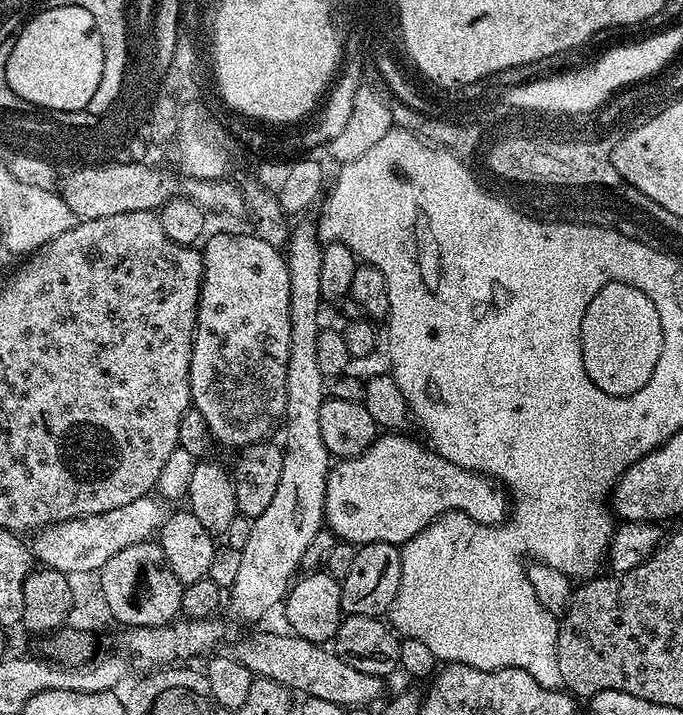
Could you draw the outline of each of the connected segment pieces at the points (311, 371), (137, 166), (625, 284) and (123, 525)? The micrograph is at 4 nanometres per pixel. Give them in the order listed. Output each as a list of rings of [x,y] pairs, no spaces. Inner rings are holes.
[[[302,222],[293,225],[286,245],[287,270],[290,274],[290,360],[287,363],[286,374],[286,410],[284,411],[284,440],[282,439],[283,466],[279,474],[278,489],[274,492],[269,506],[262,514],[253,519],[249,541],[243,547],[241,565],[237,571],[237,579],[230,590],[230,610],[242,619],[254,622],[264,617],[275,605],[276,607],[286,597],[288,589],[300,568],[302,556],[306,547],[323,529],[325,492],[328,473],[332,468],[332,457],[326,450],[319,429],[319,411],[326,399],[326,377],[318,367],[315,357],[318,334],[322,327],[320,321],[321,298],[321,254],[323,243],[317,227],[312,223]]]
[[[103,162],[88,168],[77,167],[68,177],[63,177],[62,197],[66,205],[74,210],[79,221],[94,218],[110,218],[110,214],[130,214],[134,210],[156,212],[173,196],[184,196],[193,200],[199,208],[209,213],[226,213],[245,211],[244,193],[239,187],[227,184],[224,180],[184,180],[180,188],[176,188],[176,180],[168,172],[160,168],[151,168],[142,162],[113,163]]]
[[[628,280],[604,282],[584,306],[584,330],[580,332],[582,350],[586,350],[588,376],[608,392],[630,392],[650,374],[654,362],[664,352],[664,322],[652,292],[642,290]]]
[[[149,494],[134,498],[134,502],[126,502],[126,506],[118,510],[106,510],[106,514],[74,518],[41,528],[31,537],[33,540],[30,540],[30,547],[33,557],[45,568],[53,568],[65,574],[96,574],[103,564],[110,562],[110,558],[118,554],[118,550],[126,550],[126,546],[134,546],[143,540],[152,540],[159,533],[169,513],[165,501]]]

